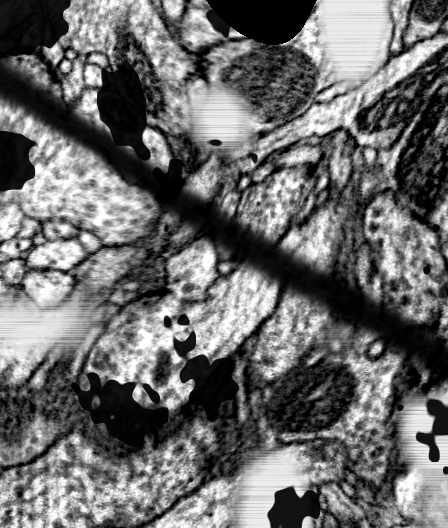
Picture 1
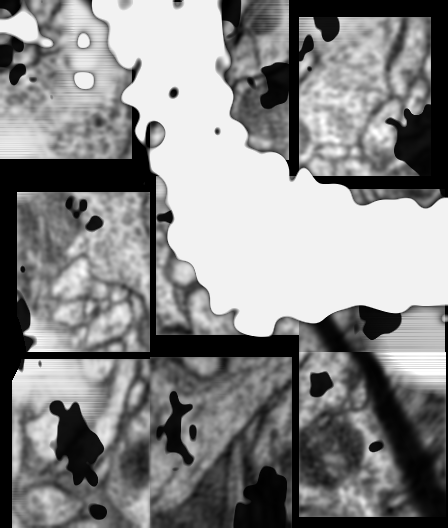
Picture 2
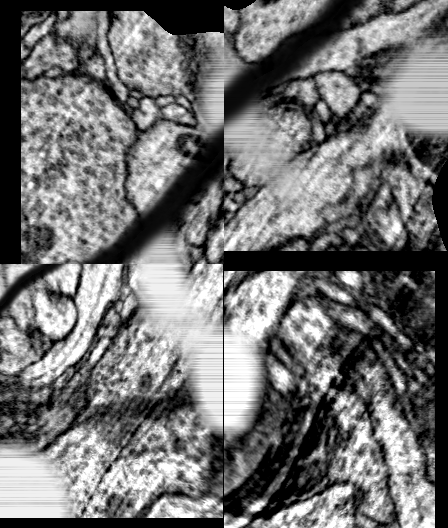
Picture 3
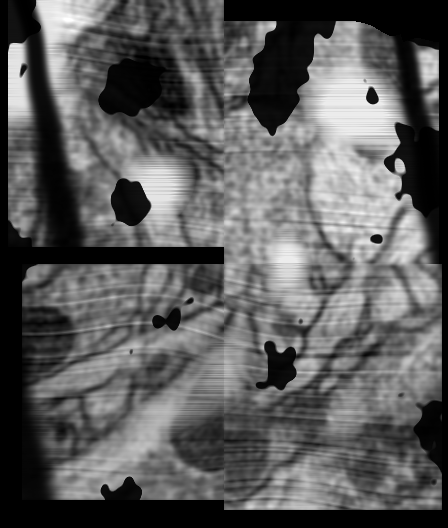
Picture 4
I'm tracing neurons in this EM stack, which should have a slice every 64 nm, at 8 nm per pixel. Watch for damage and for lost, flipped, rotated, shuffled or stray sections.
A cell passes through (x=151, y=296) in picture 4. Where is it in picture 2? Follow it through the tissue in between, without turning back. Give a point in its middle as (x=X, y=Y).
(x=379, y=141)

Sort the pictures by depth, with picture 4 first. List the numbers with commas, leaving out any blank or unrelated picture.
4, 3, 1, 2

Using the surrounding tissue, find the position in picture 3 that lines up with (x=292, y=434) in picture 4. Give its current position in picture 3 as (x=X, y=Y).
(x=71, y=404)

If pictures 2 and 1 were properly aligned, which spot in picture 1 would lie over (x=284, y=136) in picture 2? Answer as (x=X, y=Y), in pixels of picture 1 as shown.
(x=281, y=119)

